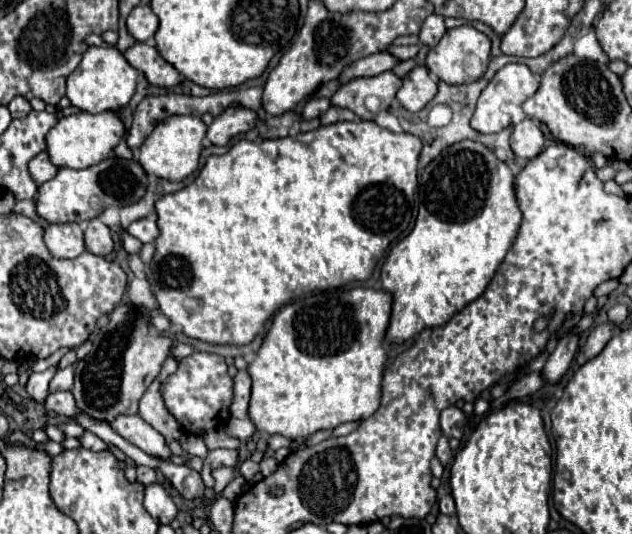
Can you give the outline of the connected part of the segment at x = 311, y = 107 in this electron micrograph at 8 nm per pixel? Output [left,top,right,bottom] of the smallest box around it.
[302,99,330,121]

